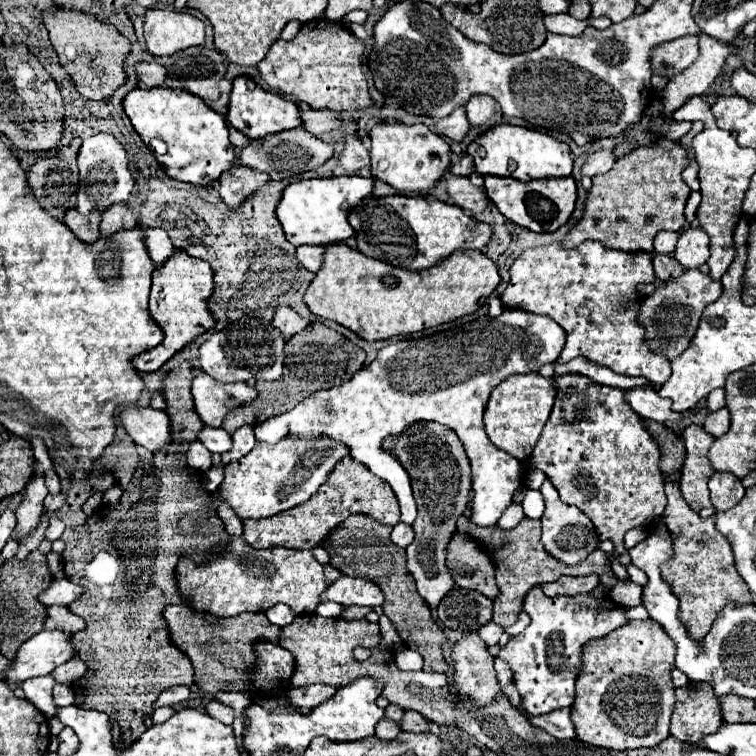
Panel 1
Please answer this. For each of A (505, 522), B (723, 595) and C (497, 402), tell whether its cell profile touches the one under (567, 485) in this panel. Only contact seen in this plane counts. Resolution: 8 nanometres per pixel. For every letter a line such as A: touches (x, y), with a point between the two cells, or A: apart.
A: apart
B: touches (666, 498)
C: touches (548, 416)

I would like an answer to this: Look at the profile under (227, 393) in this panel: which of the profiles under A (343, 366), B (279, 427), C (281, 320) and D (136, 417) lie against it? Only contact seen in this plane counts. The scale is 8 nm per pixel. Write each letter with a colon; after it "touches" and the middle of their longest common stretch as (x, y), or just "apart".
A: touches (240, 404)
B: apart
C: apart
D: apart

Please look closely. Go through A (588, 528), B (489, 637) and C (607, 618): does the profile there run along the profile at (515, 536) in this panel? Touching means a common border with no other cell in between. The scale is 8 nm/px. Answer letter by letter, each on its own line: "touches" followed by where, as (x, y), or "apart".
A: touches (553, 556)
B: touches (498, 624)
C: touches (526, 593)

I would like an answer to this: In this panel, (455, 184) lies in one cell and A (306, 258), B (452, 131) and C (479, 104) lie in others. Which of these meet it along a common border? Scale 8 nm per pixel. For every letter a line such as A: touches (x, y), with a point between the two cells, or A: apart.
A: apart
B: apart
C: apart

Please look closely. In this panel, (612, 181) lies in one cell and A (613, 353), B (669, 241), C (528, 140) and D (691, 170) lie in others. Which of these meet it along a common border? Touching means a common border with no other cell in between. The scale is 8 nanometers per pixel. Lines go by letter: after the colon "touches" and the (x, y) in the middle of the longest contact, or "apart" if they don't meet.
A: touches (605, 247)
B: touches (656, 235)
C: apart
D: touches (683, 170)

